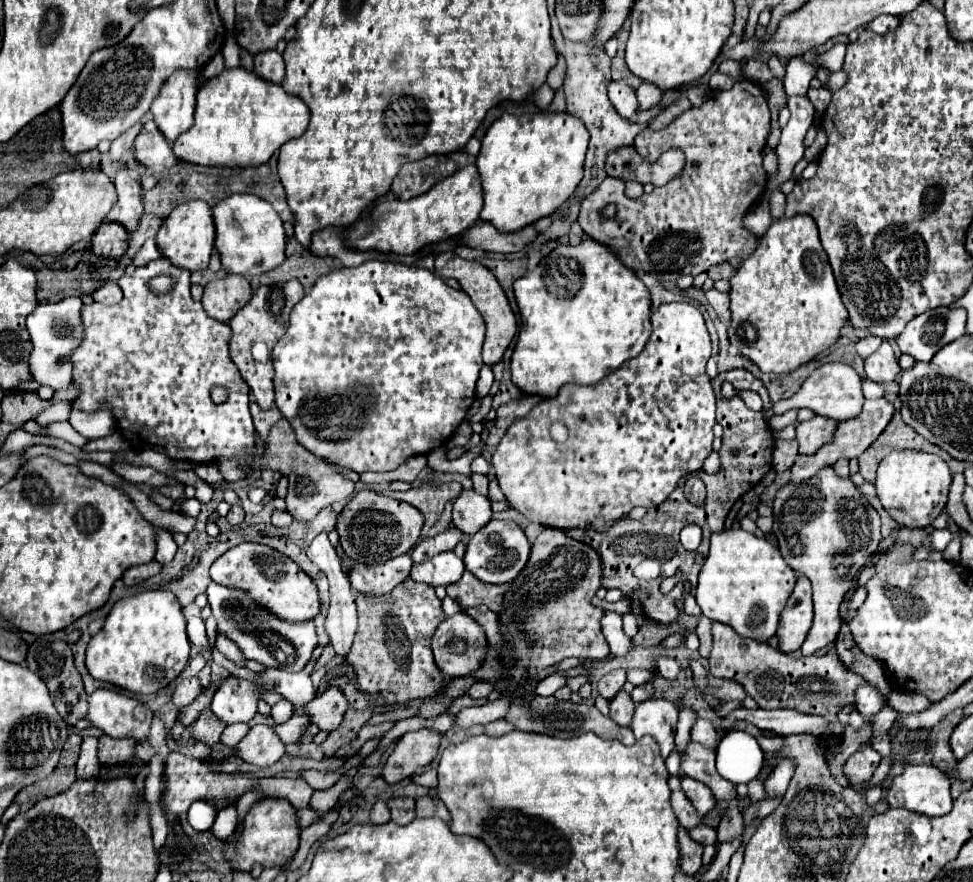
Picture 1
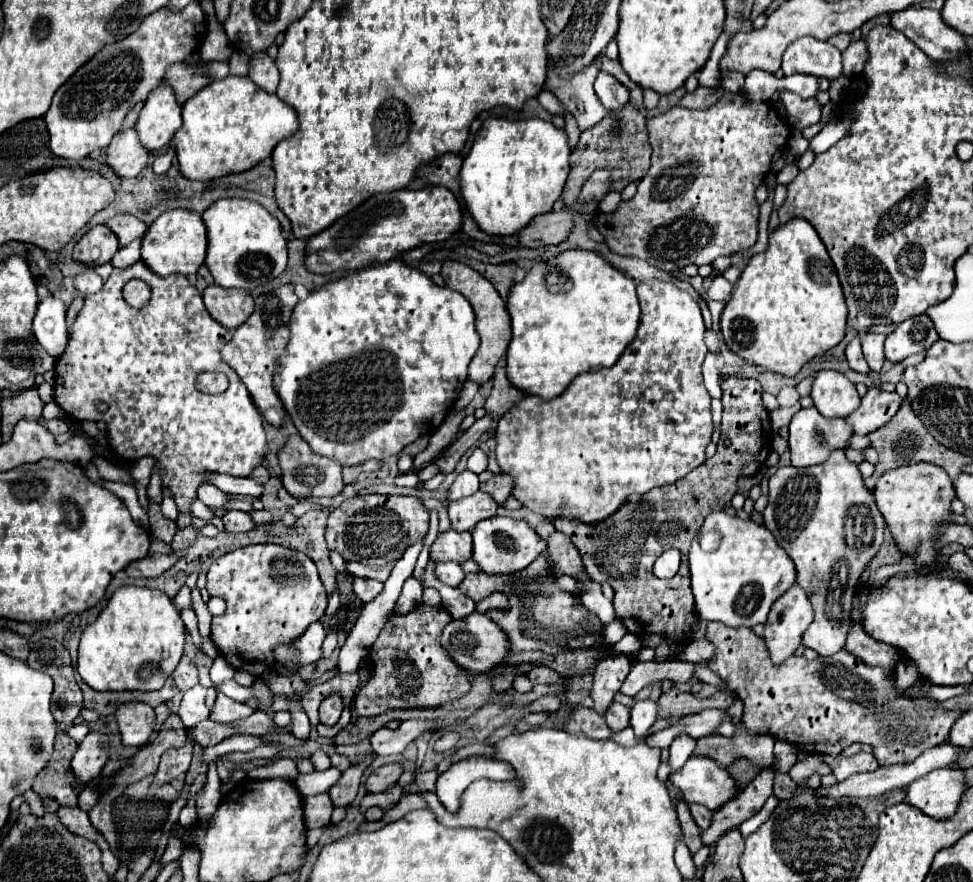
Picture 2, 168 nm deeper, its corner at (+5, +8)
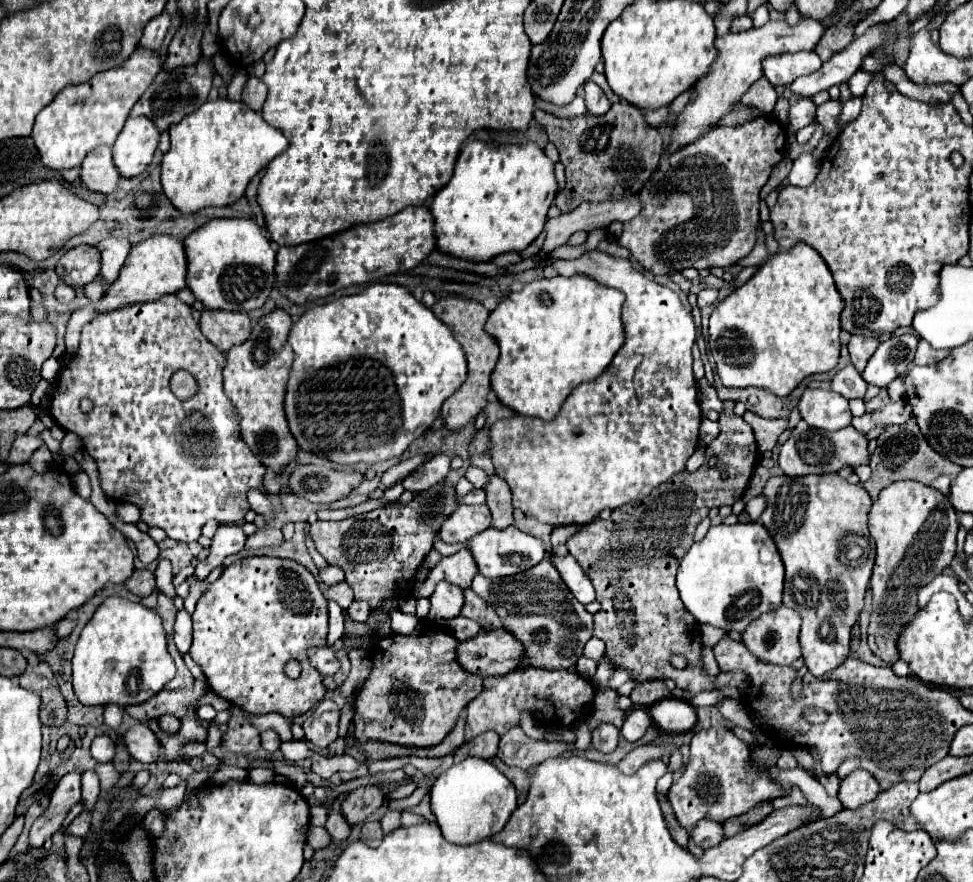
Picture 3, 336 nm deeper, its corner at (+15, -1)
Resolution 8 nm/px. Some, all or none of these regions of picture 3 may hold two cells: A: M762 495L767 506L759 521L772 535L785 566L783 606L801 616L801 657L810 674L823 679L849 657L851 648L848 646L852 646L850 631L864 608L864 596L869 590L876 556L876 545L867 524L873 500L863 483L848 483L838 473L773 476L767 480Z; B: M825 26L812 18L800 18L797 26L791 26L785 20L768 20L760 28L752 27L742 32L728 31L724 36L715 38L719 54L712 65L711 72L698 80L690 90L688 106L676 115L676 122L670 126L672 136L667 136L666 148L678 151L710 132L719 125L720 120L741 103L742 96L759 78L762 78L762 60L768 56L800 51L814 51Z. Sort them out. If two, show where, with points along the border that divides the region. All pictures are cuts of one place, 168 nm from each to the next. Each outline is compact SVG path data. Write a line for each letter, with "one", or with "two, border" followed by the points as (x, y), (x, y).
A: one
B: one

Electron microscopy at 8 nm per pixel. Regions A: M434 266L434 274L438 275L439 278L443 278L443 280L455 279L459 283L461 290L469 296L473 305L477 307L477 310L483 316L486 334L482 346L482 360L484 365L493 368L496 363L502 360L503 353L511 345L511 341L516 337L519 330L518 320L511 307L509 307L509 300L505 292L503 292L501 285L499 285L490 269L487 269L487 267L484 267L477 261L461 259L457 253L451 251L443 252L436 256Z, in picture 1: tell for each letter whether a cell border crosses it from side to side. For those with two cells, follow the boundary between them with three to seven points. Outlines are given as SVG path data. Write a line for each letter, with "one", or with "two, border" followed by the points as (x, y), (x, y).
A: one

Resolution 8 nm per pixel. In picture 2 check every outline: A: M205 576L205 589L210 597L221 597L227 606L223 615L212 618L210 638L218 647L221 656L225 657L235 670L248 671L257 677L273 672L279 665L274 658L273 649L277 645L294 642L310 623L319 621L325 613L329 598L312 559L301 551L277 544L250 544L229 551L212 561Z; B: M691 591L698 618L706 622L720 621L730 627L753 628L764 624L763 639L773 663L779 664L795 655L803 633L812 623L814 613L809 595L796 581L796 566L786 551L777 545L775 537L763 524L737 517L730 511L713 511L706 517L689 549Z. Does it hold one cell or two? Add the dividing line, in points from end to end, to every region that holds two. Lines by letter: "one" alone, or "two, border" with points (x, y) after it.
A: one
B: two, border (797, 582), (790, 586), (771, 605), (764, 624)

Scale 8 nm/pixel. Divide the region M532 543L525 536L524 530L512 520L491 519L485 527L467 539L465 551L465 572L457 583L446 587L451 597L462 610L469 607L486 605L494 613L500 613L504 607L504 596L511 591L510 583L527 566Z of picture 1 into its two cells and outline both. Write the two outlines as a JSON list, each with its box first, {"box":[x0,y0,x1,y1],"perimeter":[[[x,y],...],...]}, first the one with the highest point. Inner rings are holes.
[{"box":[463,519,532,584],"perimeter":[[[491,519],[480,531],[468,537],[467,550],[463,560],[466,570],[483,583],[510,584],[527,566],[531,549],[532,543],[517,523],[512,520]]]},{"box":[446,570,511,614],"perimeter":[[[465,570],[457,583],[448,585],[446,589],[447,595],[457,602],[462,610],[486,605],[497,614],[503,610],[505,594],[511,591],[510,584],[483,583],[468,570]]]}]

